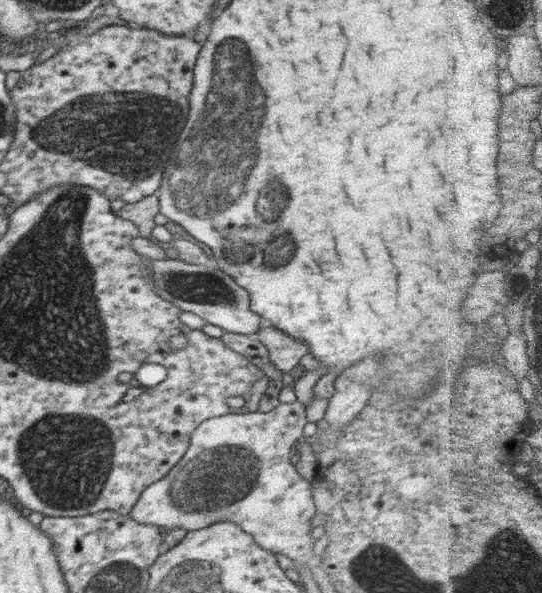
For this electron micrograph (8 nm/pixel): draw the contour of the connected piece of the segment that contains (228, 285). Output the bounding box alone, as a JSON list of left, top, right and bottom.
[149,259,263,335]

